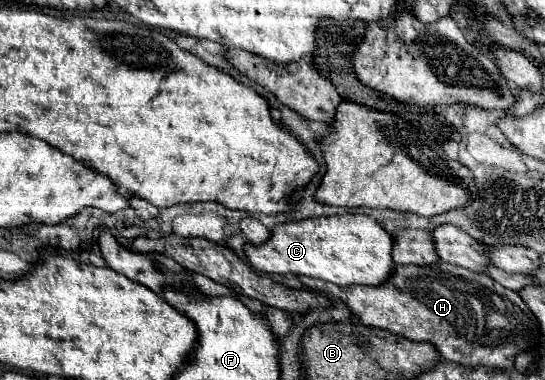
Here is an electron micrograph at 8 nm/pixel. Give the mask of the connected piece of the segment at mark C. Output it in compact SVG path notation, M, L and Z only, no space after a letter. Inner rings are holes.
M346 213L346 215L330 215L330 217L314 217L314 219L302 219L302 221L288 221L282 225L274 225L270 239L266 239L260 245L246 243L244 245L244 259L250 267L262 273L294 273L294 275L306 275L322 281L332 281L334 285L380 285L388 279L392 273L392 237L376 223L370 215L358 215L358 213Z

